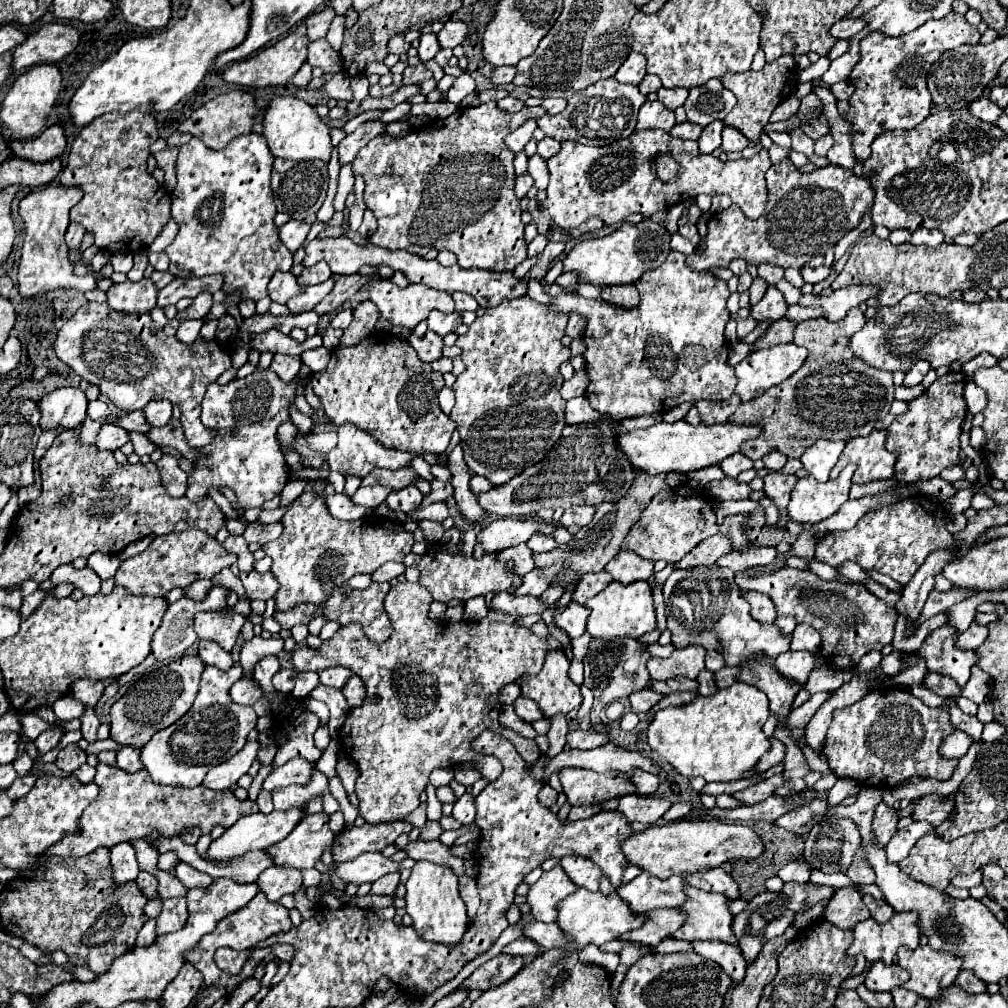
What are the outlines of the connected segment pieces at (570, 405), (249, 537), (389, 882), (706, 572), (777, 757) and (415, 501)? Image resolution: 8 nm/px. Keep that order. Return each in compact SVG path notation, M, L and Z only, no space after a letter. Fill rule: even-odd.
M576 397L570 399L566 403L566 423L568 425L580 425L580 423L596 423L600 421L604 415L596 413L590 405L586 397Z
M256 521L256 523L250 523L246 527L242 537L246 539L246 543L260 543L260 545L264 545L264 543L274 541L276 537L280 537L280 533L282 533L282 525L280 523L262 525L260 521Z
M400 873L380 877L378 881L372 883L372 893L374 895L390 895L390 897L394 897L394 891L396 891L398 883L400 883Z
M696 567L696 569L674 569L672 575L662 585L668 629L672 631L672 645L686 647L692 643L704 649L716 649L722 643L726 667L736 667L740 659L752 653L766 653L768 657L778 657L790 649L792 633L784 635L776 623L762 625L750 617L750 605L744 593L734 583L734 573L726 567ZM734 639L740 643L740 653L734 653Z
M770 737L770 743L772 743L770 751L764 753L764 757L760 757L760 761L756 763L756 767L754 767L744 779L750 779L750 777L754 777L756 773L764 773L764 771L766 771L768 767L772 767L772 765L782 763L782 759L784 759L784 747L782 747L780 741L776 741L774 737Z
M412 485L412 489L398 489L398 491L392 491L388 497L386 497L386 503L392 511L404 511L404 513L410 513L414 509L420 507L422 503L422 493Z

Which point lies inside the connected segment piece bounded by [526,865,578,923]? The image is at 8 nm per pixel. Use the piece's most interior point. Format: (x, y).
(553, 886)

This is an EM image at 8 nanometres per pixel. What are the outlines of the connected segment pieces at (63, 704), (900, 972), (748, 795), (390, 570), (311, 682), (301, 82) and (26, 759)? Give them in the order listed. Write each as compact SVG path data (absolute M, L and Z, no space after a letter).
M66 695L66 697L62 697L62 699L58 699L58 701L54 703L54 713L56 713L56 717L58 717L60 721L80 718L84 715L84 709L86 709L84 703L81 703L78 699L70 695Z
M874 961L870 973L866 973L864 985L870 991L892 991L894 987L904 985L908 977L908 971L900 965L884 965L882 961Z
M774 775L774 777L770 777L770 779L766 779L766 781L760 781L760 783L748 787L748 789L744 789L744 791L734 793L732 797L738 799L740 805L756 805L756 803L766 801L766 799L774 793L774 789L780 787L782 783L784 783L784 781L782 781L782 775Z
M386 562L372 573L374 581L390 581L392 577L398 577L404 573L404 563Z
M306 671L306 673L298 673L296 677L296 687L292 689L292 695L296 699L304 699L310 695L310 691L314 689L314 685L318 683L318 675L312 673L312 671Z
M304 63L304 65L300 67L300 71L294 75L292 83L294 83L296 87L306 87L310 81L312 81L312 67L310 67L308 63Z
M26 753L26 755L22 755L20 759L16 759L12 765L14 765L14 769L16 769L16 773L18 773L18 777L24 777L24 775L28 775L30 773L30 769L32 769L32 757Z

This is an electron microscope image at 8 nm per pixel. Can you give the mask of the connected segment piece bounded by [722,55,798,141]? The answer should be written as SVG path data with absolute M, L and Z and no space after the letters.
M784 55L772 63L766 63L760 71L744 71L744 73L726 73L722 83L736 95L738 103L736 107L726 115L724 123L736 127L746 139L758 141L764 125L770 119L770 113L774 107L790 97L798 85L798 71L794 65L794 59L790 55Z

